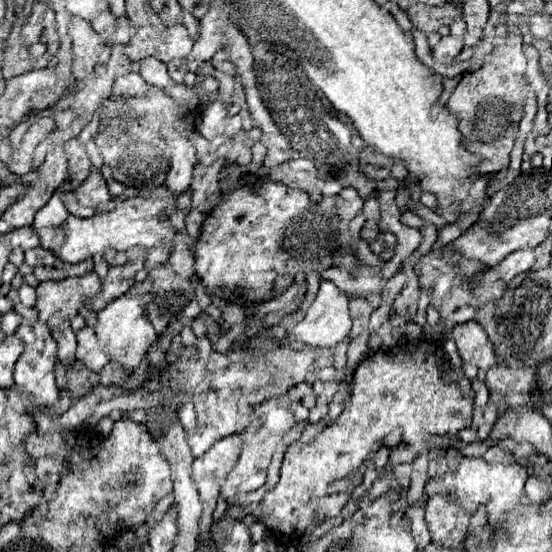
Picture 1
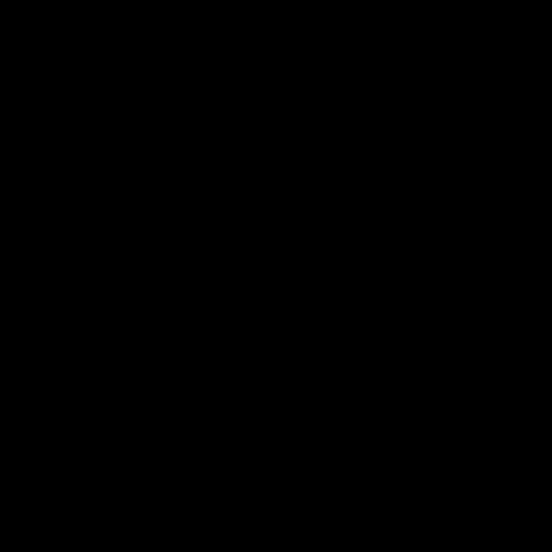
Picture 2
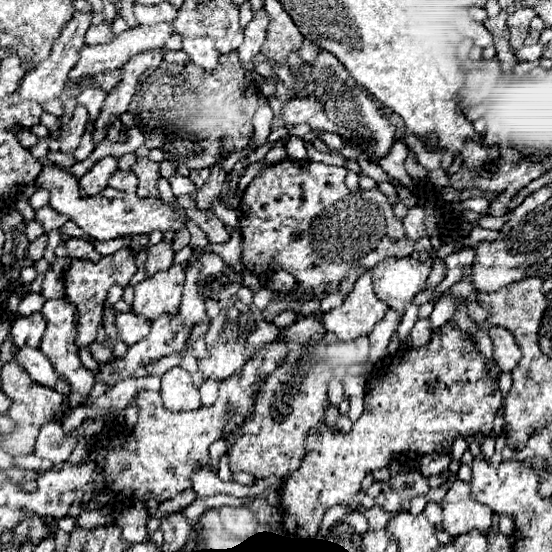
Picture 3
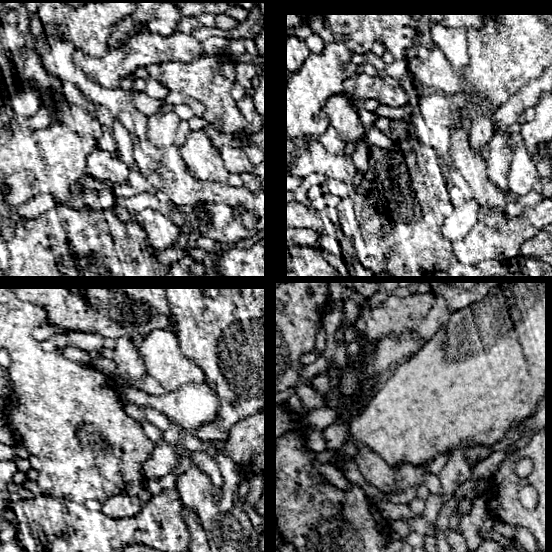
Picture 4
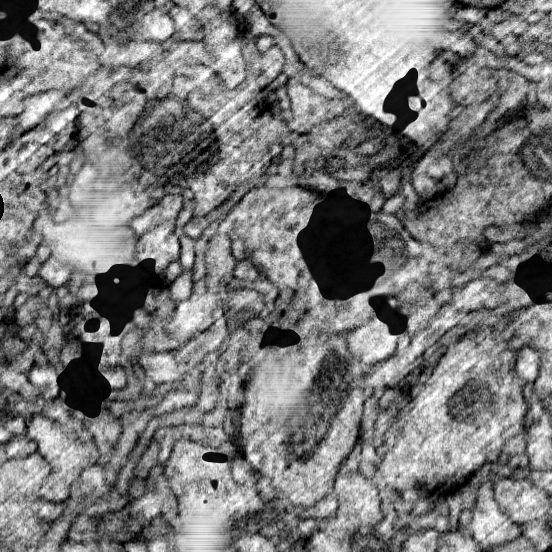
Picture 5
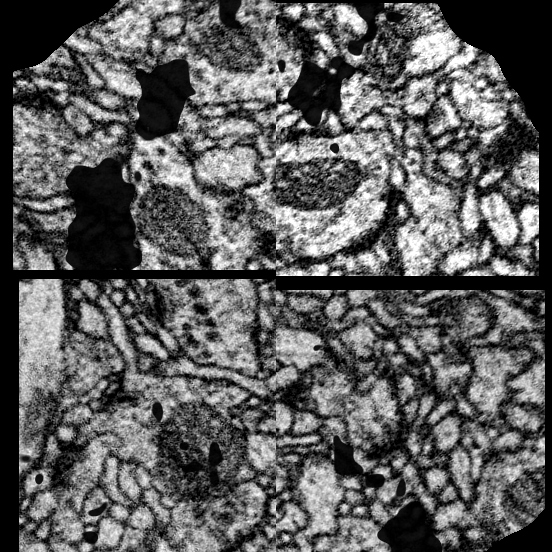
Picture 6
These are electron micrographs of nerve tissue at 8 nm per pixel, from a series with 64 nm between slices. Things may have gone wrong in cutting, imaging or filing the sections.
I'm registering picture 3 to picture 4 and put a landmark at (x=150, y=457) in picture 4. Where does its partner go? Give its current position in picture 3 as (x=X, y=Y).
(x=454, y=321)

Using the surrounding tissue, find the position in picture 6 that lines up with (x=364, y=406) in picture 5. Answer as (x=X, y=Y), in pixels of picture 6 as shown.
(x=276, y=146)

